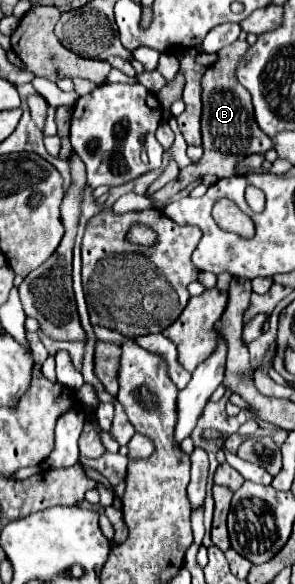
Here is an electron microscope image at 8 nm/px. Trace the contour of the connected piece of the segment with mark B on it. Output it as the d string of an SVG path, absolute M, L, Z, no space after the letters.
M240 39L234 41L232 45L218 51L216 63L212 63L208 67L208 71L204 73L204 77L202 77L202 105L204 105L202 107L202 147L204 147L204 155L196 165L184 167L174 183L168 183L156 191L152 201L158 209L164 209L168 197L172 197L180 189L184 189L188 183L196 181L200 175L210 173L210 175L216 175L218 179L232 177L236 173L236 163L240 159L244 159L246 155L252 155L252 153L266 153L268 149L272 149L272 139L268 135L264 135L254 121L250 93L244 87L234 87L234 85L238 85L234 71L236 71L240 57L246 53L246 49L248 49L246 41L240 41Z

